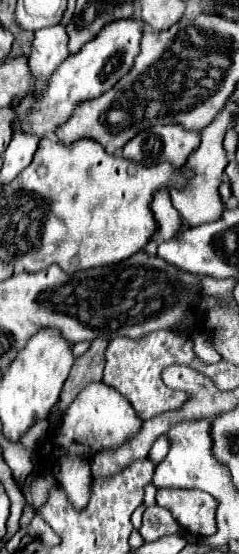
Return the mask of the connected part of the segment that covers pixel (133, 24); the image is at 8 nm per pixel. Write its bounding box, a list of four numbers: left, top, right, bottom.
[16,18,144,138]

